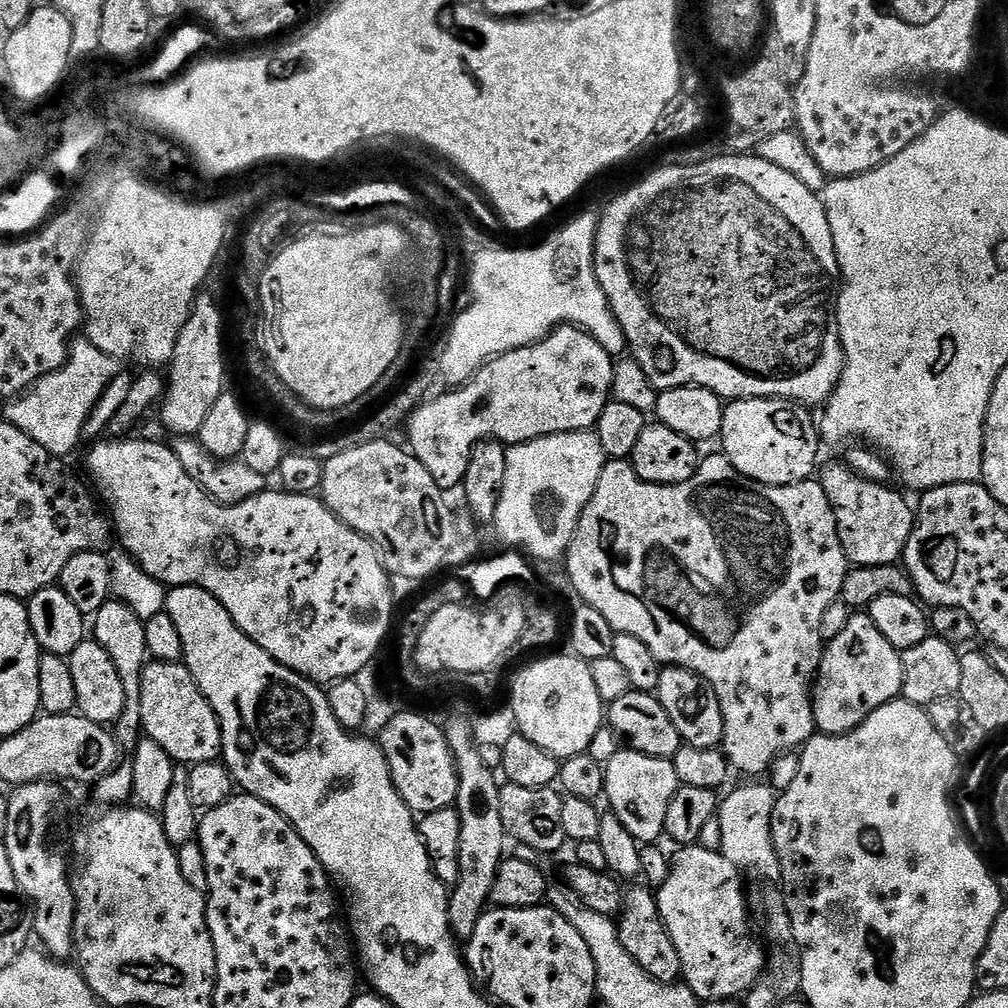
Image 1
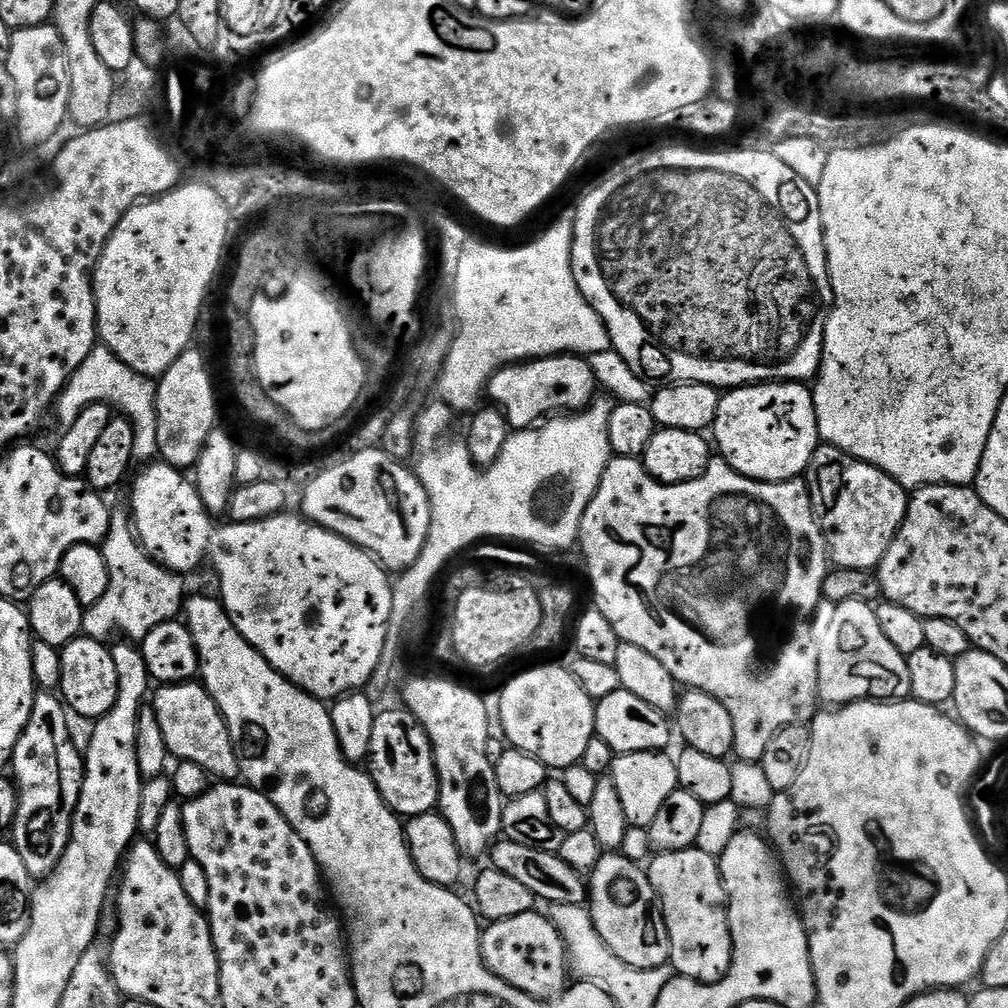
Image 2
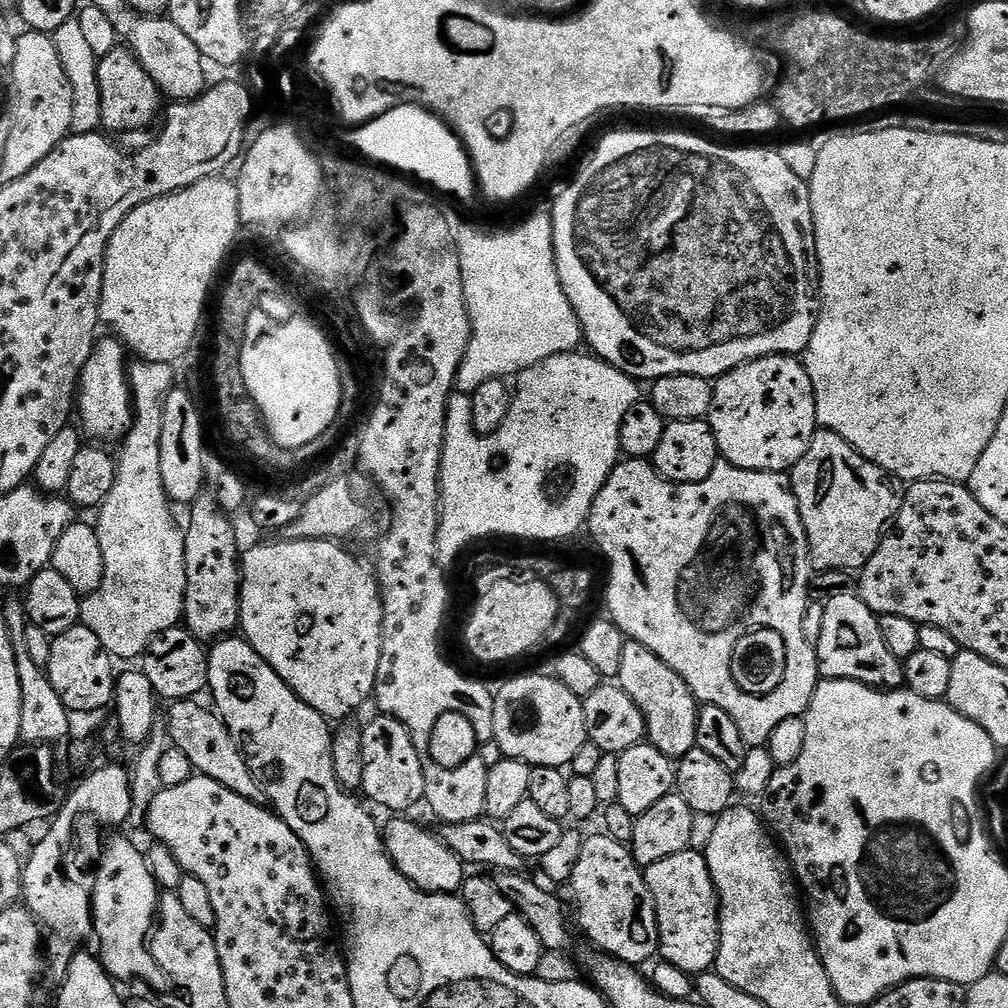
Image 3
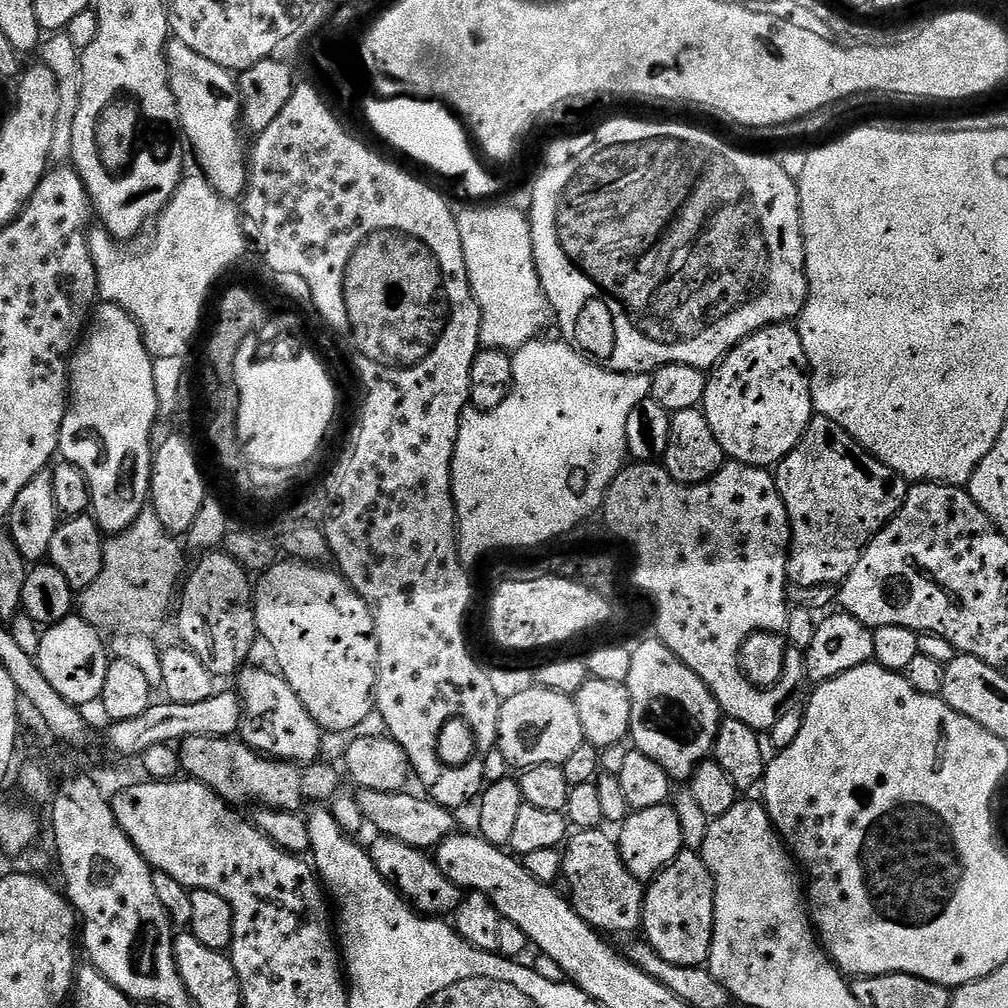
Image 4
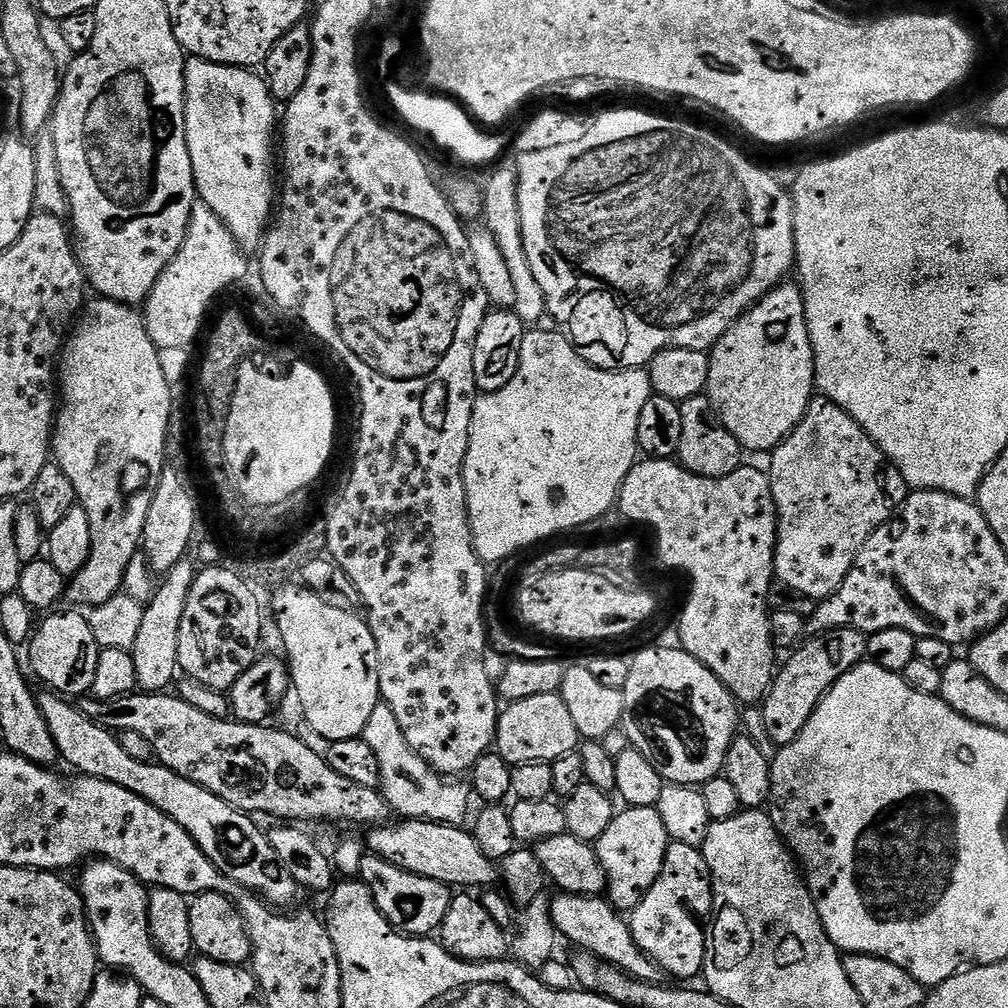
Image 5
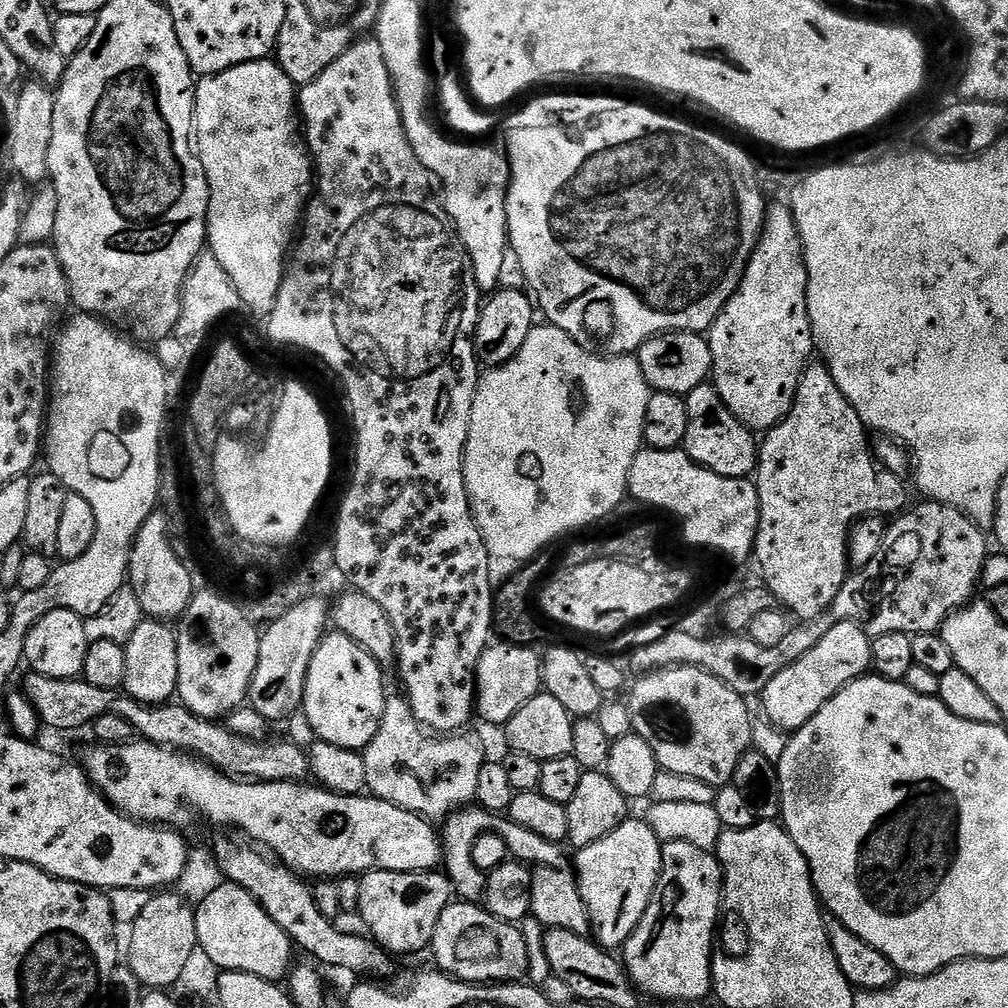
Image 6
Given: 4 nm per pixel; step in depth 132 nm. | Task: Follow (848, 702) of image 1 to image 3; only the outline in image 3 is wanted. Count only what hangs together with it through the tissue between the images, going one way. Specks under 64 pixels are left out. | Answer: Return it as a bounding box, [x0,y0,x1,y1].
[816,591,905,690]

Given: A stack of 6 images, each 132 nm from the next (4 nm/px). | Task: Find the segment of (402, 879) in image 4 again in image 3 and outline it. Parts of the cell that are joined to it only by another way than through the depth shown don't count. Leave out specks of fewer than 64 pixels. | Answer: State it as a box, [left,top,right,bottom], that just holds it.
[382,814,466,896]

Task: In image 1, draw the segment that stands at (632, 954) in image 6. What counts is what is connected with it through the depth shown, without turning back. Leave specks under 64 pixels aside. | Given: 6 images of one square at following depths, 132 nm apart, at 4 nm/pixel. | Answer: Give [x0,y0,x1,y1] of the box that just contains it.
[655,846,766,1002]

